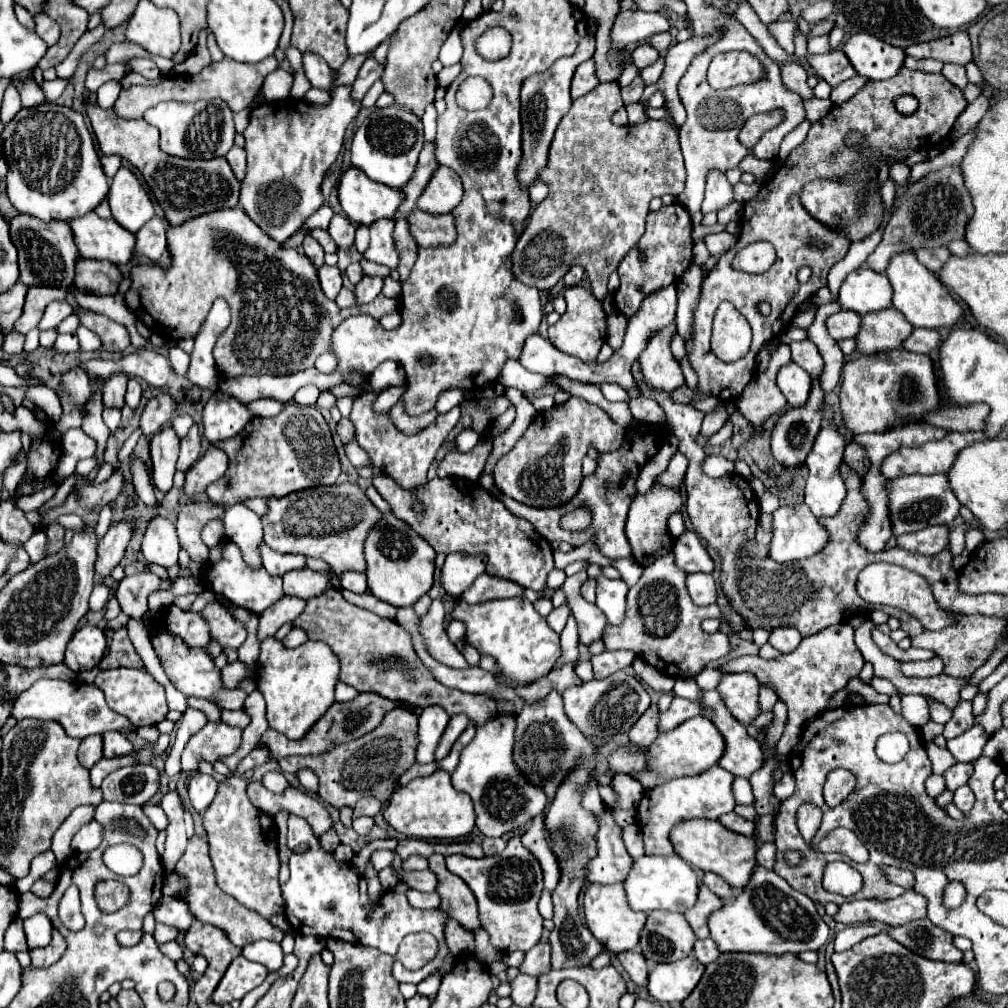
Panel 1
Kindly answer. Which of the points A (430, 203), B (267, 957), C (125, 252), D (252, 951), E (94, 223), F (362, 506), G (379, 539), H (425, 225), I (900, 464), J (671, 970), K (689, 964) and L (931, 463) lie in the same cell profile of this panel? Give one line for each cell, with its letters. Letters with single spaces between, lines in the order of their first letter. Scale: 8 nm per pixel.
A
B D
C E
F
G
H
I L
J K

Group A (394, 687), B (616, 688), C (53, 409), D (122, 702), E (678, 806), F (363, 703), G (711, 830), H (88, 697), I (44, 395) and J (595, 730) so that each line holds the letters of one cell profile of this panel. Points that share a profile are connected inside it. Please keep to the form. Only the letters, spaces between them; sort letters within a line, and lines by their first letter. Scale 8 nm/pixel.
A
B J
C I
D
E
F
G
H

